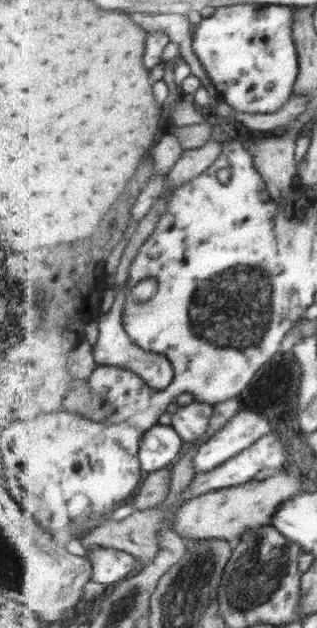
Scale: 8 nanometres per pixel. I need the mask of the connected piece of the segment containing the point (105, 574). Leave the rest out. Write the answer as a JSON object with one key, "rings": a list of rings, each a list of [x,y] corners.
{"rings":[[[96,548],[87,550],[86,556],[93,566],[92,581],[114,584],[130,578],[136,571],[136,557],[125,550]]]}

